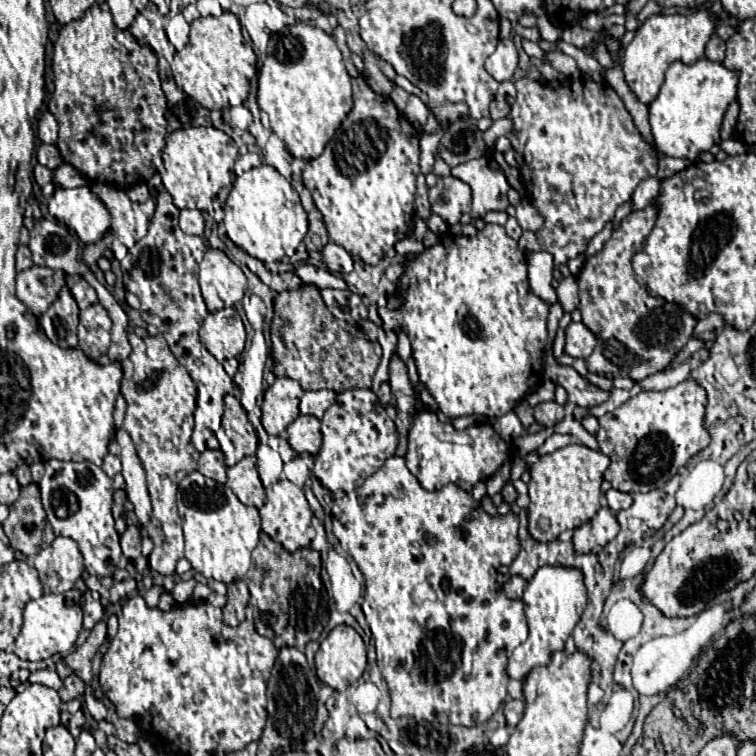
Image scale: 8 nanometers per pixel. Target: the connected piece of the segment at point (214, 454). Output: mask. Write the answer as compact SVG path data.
M205 450L199 458L199 472L207 478L213 478L217 482L226 485L227 467L225 465L225 455L221 450Z

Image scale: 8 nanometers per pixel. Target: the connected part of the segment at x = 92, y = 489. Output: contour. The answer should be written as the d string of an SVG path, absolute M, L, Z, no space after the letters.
M53 458L45 462L45 474L39 488L49 524L57 536L69 536L79 544L85 558L85 570L97 578L113 576L121 560L119 534L113 528L111 516L113 480L91 462L61 462Z

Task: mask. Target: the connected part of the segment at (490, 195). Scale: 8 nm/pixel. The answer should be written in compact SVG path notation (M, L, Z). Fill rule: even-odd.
M481 156L465 164L459 164L457 168L451 168L451 174L471 186L473 218L481 218L489 210L503 212L509 206L509 200L507 200L509 182L505 178L505 172L495 160Z

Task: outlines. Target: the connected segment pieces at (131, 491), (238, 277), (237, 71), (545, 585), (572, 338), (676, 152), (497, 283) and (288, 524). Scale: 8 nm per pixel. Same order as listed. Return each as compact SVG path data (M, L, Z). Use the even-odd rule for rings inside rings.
M121 428L115 432L115 440L121 446L121 462L123 462L123 478L125 478L125 488L127 488L127 496L133 504L133 510L139 518L141 528L147 526L149 518L151 518L151 502L149 502L149 492L145 486L145 472L141 466L141 460L137 458L135 446L131 442L131 438L127 436L127 432Z
M209 248L199 266L201 294L209 312L233 306L243 298L247 290L247 278L243 270L233 264L223 250Z
M223 12L219 18L205 16L205 18L197 18L191 22L189 42L181 52L175 54L175 58L171 62L171 72L173 72L177 86L185 94L189 94L195 102L199 102L201 106L205 106L209 110L221 110L221 108L227 108L229 104L231 106L241 105L247 98L249 82L257 74L257 56L255 56L251 44L243 38L239 18L231 12Z
M543 566L537 574L529 580L525 594L523 594L525 614L529 620L529 638L525 644L517 646L509 658L507 674L513 680L525 680L527 674L535 666L545 666L551 662L551 654L565 648L567 638L571 636L575 624L579 622L585 604L587 592L583 584L583 574L575 568L561 568L561 566Z
M571 322L567 326L567 344L565 352L573 358L587 358L597 344L595 334L583 322Z
M707 58L697 60L693 66L675 62L665 74L665 82L657 98L649 104L649 122L657 150L671 158L697 160L701 152L711 150L719 140L719 128L727 106L737 96L737 74L719 62Z
M487 224L475 238L443 236L439 244L423 250L407 264L397 292L403 308L397 312L379 308L379 316L385 328L399 332L403 326L409 330L419 380L433 394L445 416L499 418L511 412L525 394L539 384L543 372L541 354L547 344L549 306L533 294L527 280L525 254L517 242L507 236L503 226Z
M277 480L275 484L271 484L271 488L267 488L267 502L261 508L263 532L269 534L275 542L281 542L289 552L295 552L295 550L311 544L311 540L315 536L311 518L313 518L313 512L299 486L291 484L289 480Z

